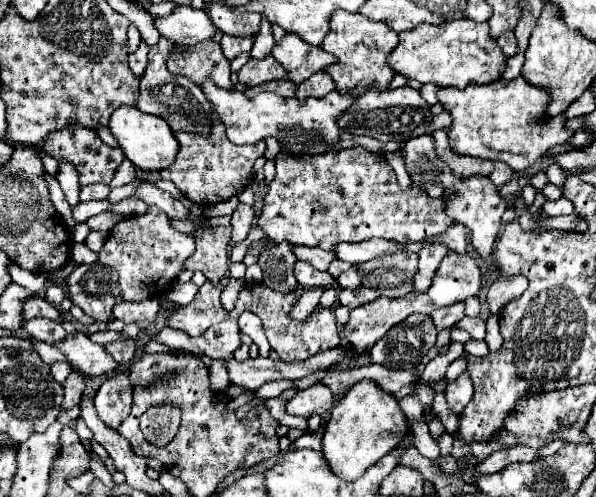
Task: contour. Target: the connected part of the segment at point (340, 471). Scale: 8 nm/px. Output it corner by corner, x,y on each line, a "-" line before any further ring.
362,381
348,389
330,413
330,421
322,439
322,455
328,467
342,481
356,481
368,467
390,453
408,433
406,417
390,393
380,391
372,381

